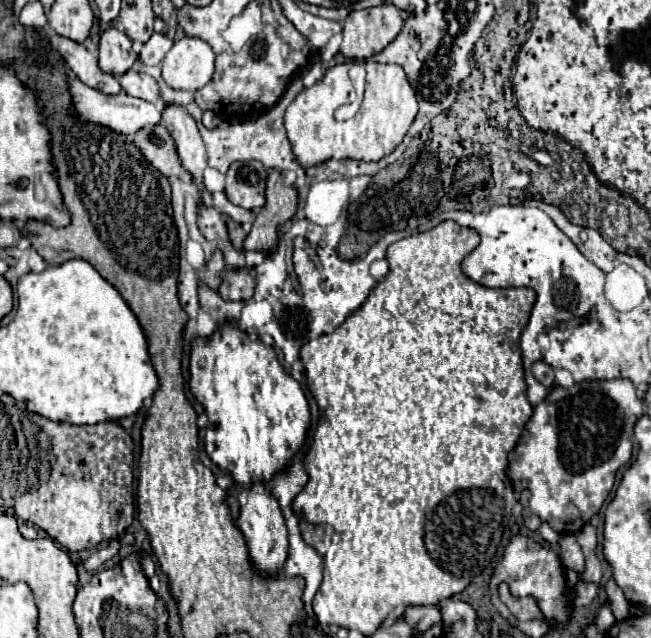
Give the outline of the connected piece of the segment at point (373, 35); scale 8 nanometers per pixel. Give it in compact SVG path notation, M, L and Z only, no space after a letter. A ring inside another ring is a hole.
M390 3L364 11L352 11L344 21L344 41L340 45L340 53L348 59L370 59L372 55L384 51L402 27L402 13Z

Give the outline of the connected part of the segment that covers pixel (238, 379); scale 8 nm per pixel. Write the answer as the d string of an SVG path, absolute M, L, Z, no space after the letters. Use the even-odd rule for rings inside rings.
M222 323L210 337L196 337L190 349L190 391L206 409L206 453L236 483L248 487L256 481L268 483L274 473L286 469L300 449L310 423L308 401L300 385L284 371L276 351L260 339L250 339L234 323Z

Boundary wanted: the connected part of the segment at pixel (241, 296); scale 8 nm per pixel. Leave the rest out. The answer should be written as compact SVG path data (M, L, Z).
M228 269L218 293L228 301L246 301L254 295L254 285L250 269Z

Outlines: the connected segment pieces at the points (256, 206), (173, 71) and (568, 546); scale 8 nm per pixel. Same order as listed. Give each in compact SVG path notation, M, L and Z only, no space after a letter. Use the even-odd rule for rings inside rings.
M236 161L226 173L226 197L244 209L260 211L266 203L266 169L260 161Z
M196 37L176 41L162 63L162 77L172 89L196 91L210 81L212 73L214 53L206 41Z
M562 535L558 543L560 543L562 564L580 573L584 569L584 555L582 555L580 545L576 543L576 537L574 535Z

